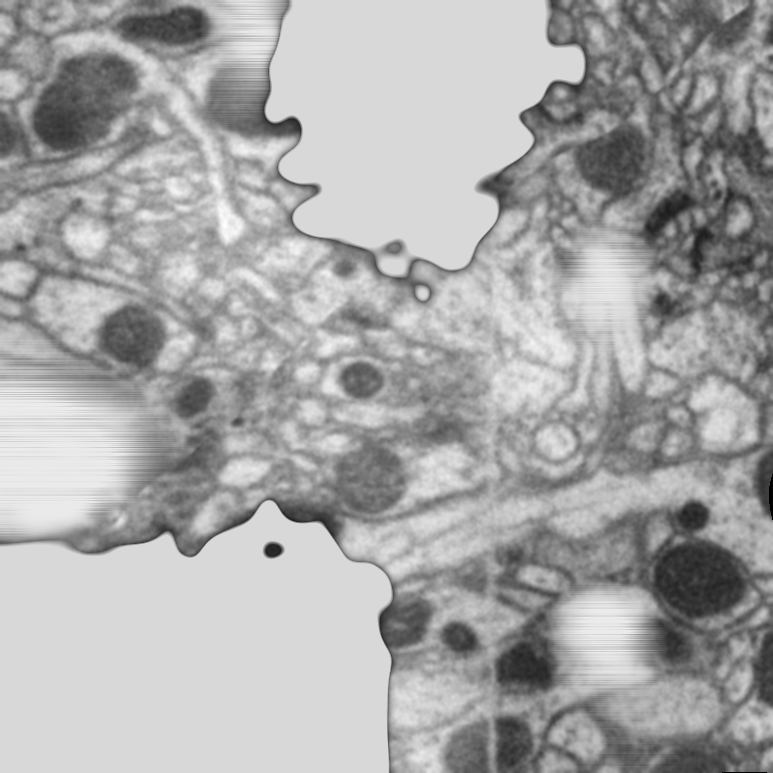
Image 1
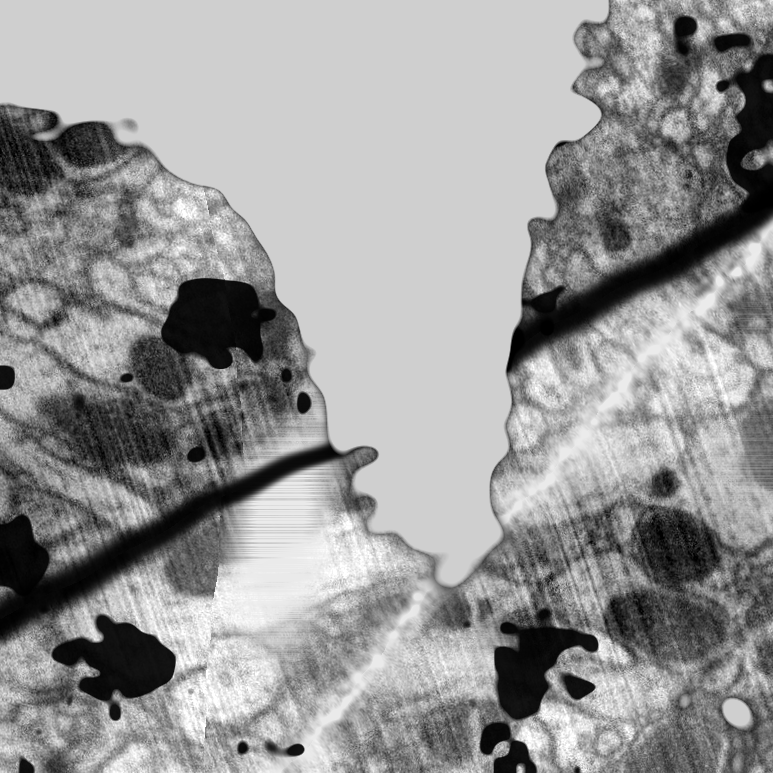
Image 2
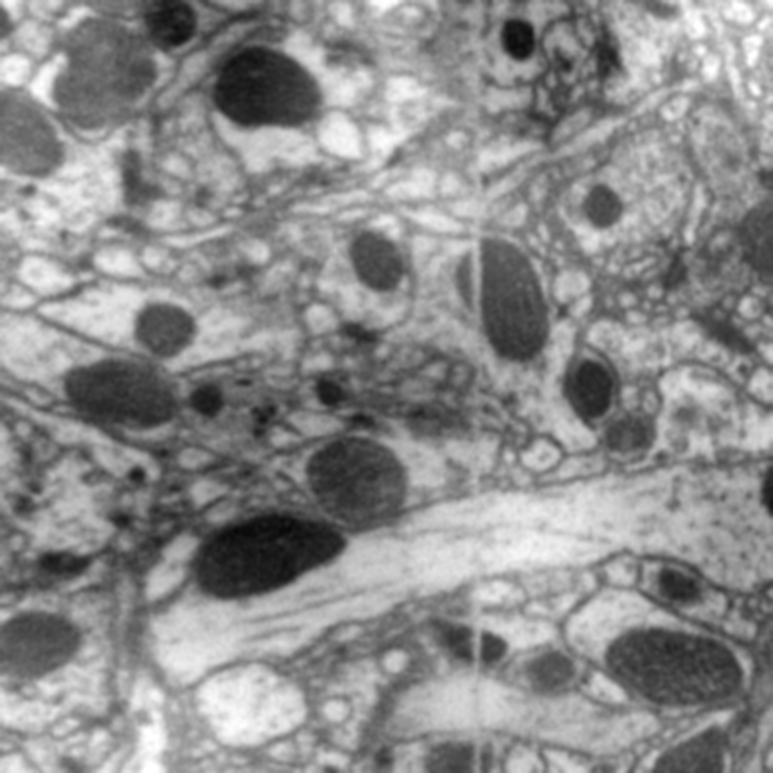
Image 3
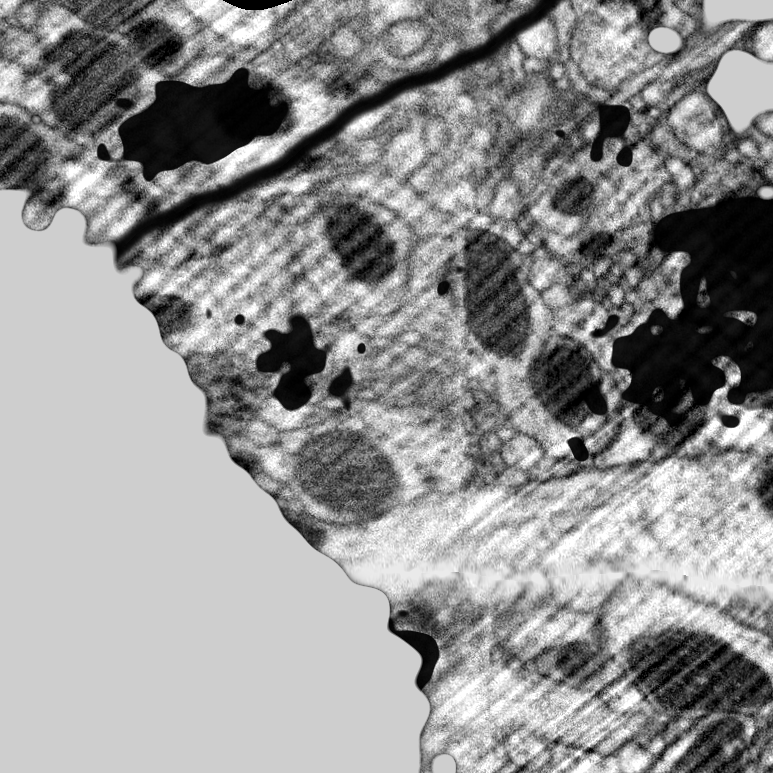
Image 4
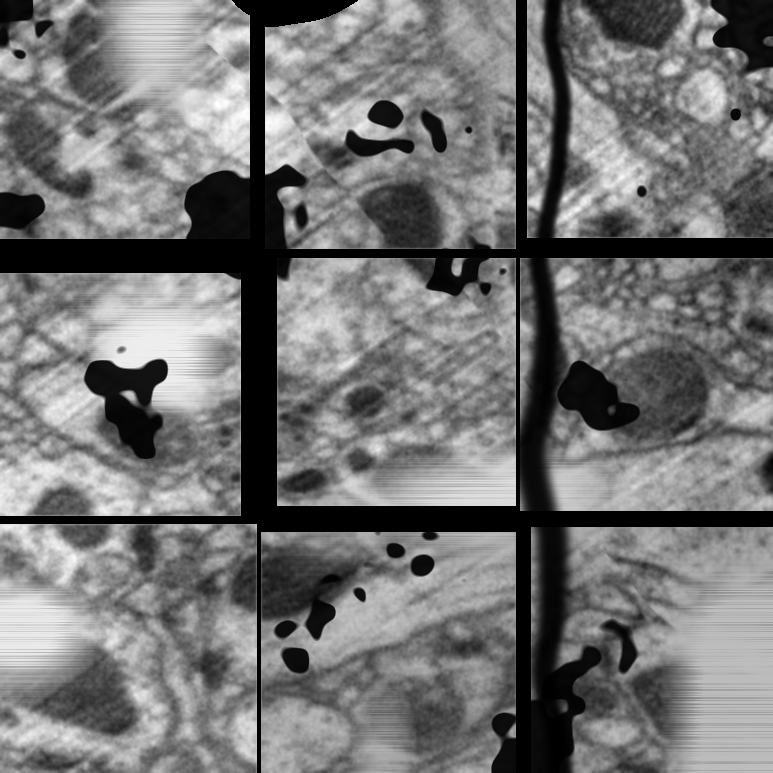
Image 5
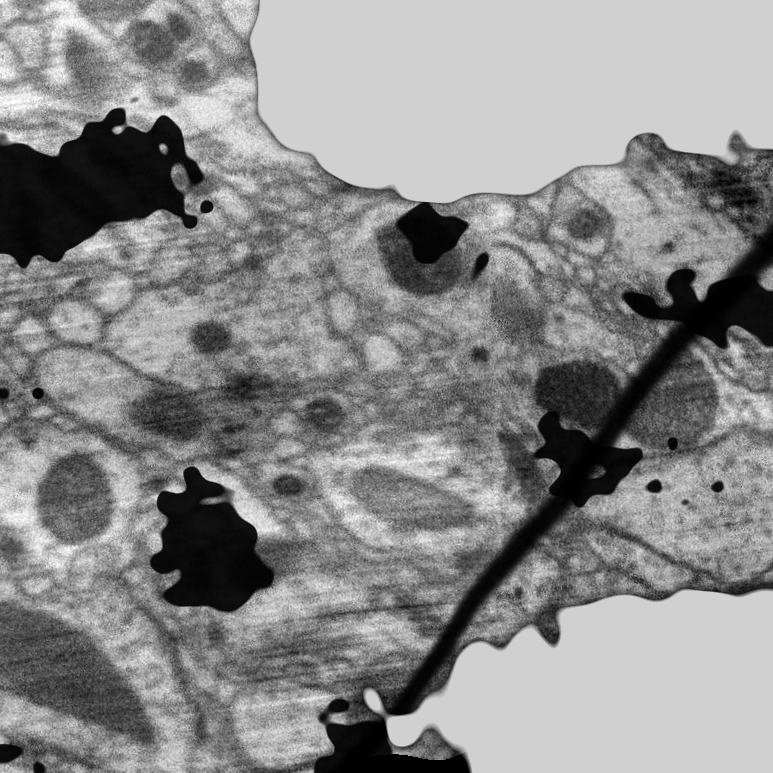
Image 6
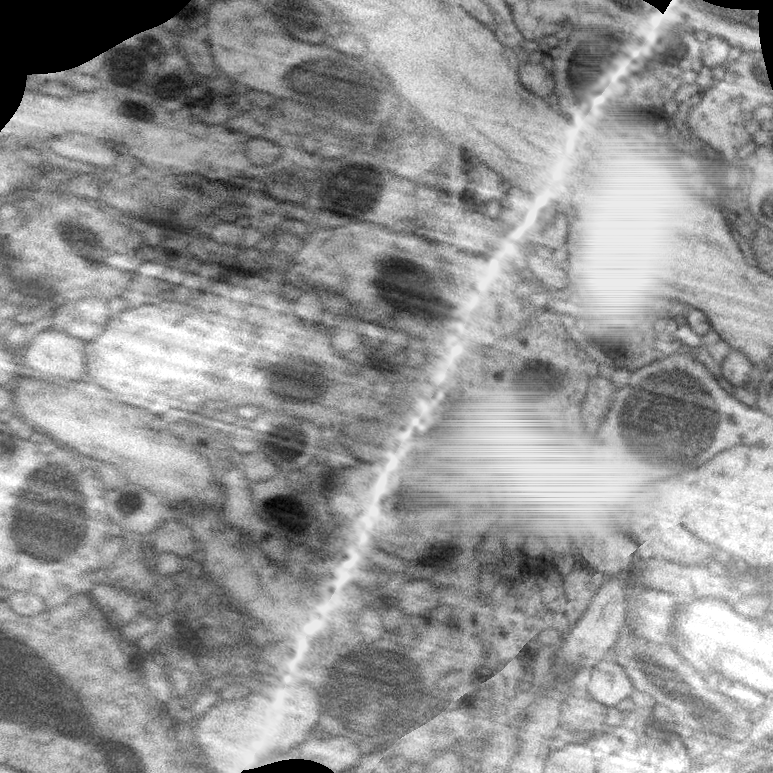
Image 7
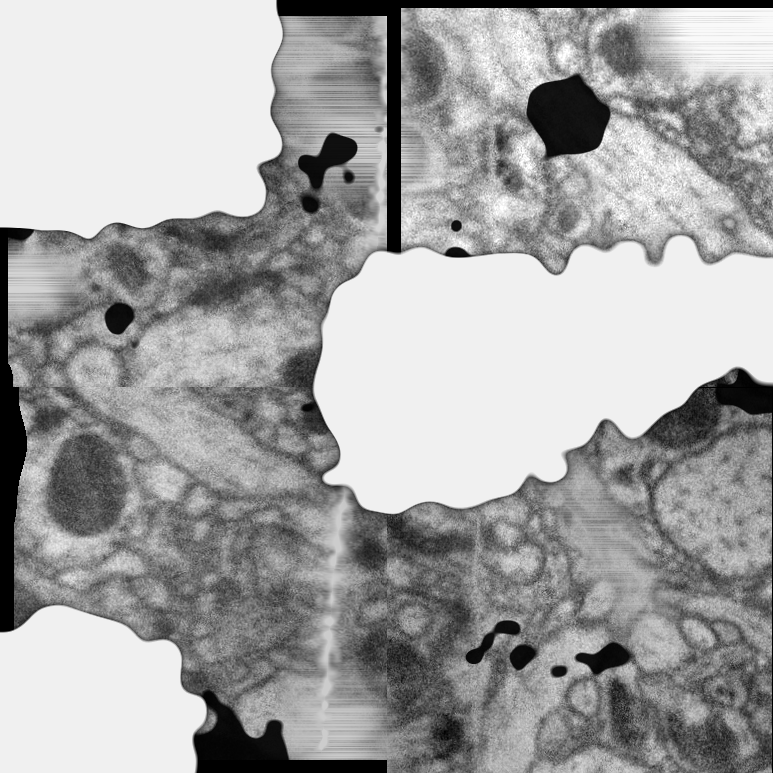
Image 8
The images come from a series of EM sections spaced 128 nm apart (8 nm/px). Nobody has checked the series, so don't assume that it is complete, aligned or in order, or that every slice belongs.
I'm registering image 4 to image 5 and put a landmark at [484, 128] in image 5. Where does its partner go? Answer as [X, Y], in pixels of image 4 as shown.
[449, 139]

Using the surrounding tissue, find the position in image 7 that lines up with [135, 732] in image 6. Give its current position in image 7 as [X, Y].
[103, 748]

